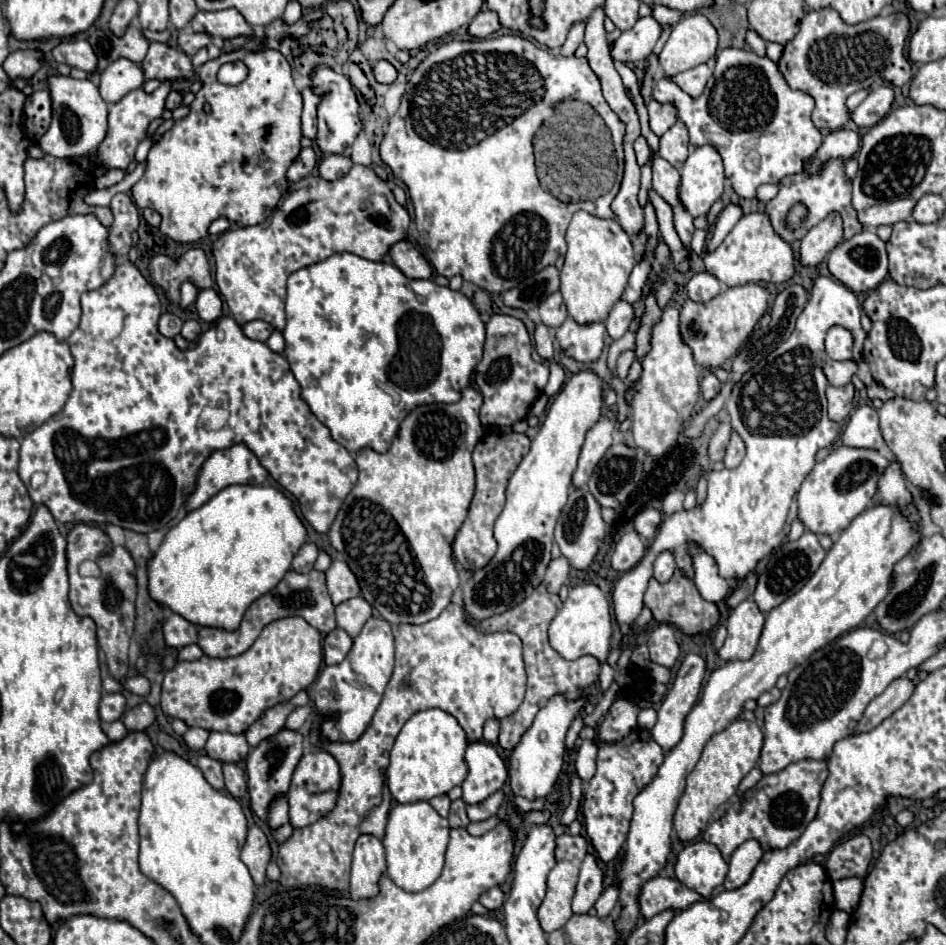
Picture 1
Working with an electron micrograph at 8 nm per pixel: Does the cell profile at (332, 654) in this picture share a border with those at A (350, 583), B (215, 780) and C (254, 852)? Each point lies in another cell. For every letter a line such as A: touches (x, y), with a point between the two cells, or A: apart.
A: apart
B: apart
C: apart

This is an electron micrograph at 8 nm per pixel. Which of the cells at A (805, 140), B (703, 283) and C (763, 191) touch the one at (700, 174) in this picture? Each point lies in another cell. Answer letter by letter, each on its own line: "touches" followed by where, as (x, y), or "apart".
A: touches (719, 154)
B: apart
C: apart

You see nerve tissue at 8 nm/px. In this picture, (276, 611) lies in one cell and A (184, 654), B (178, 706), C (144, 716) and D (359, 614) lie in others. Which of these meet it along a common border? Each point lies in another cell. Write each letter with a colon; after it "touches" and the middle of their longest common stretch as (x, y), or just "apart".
A: touches (200, 648)
B: touches (261, 631)
C: apart
D: touches (334, 616)

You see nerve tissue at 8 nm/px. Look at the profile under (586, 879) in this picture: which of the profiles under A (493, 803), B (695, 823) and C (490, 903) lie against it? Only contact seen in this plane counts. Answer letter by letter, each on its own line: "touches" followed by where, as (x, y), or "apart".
A: apart
B: apart
C: apart

